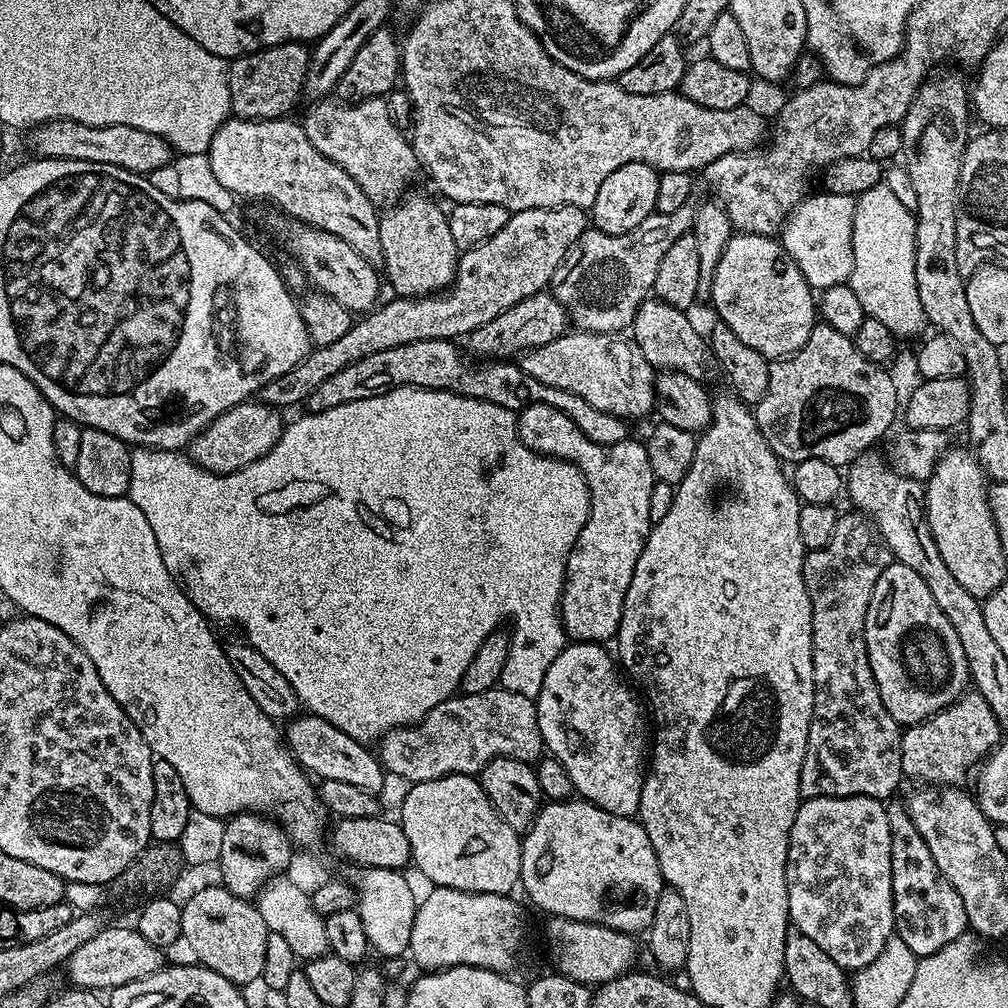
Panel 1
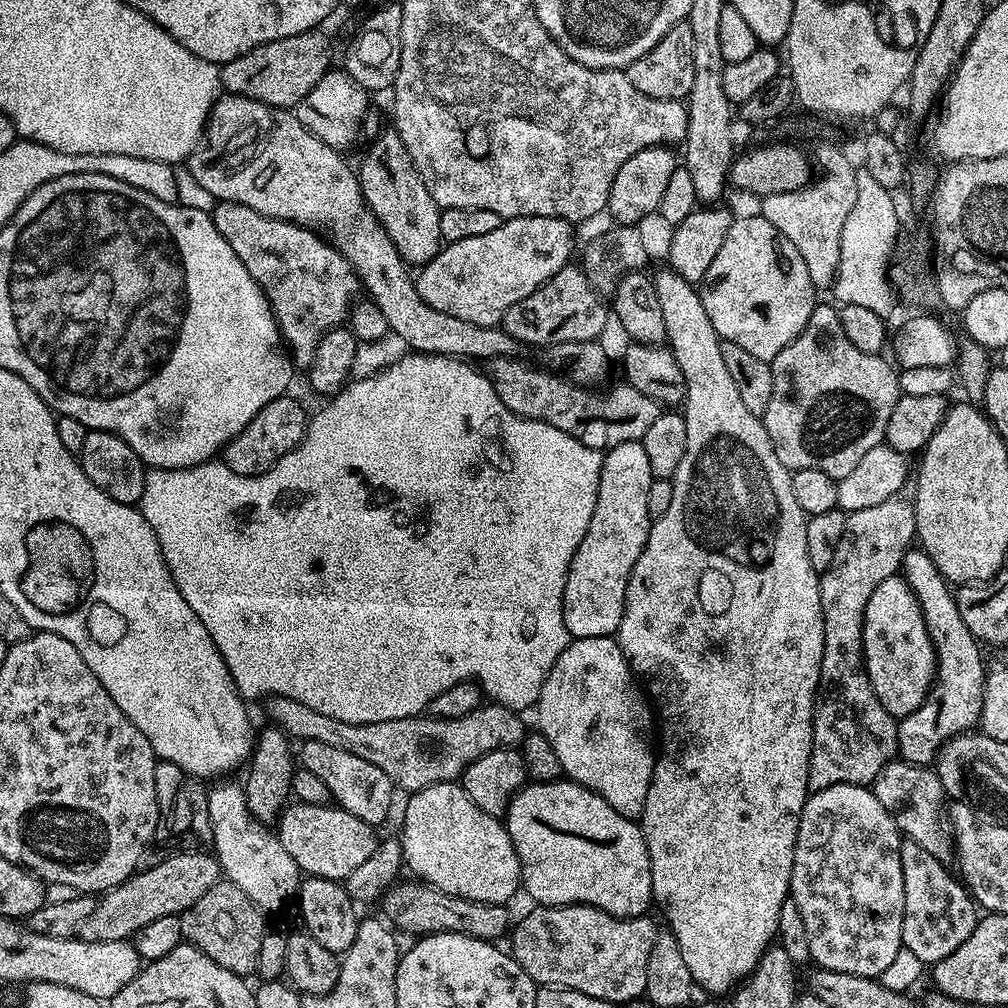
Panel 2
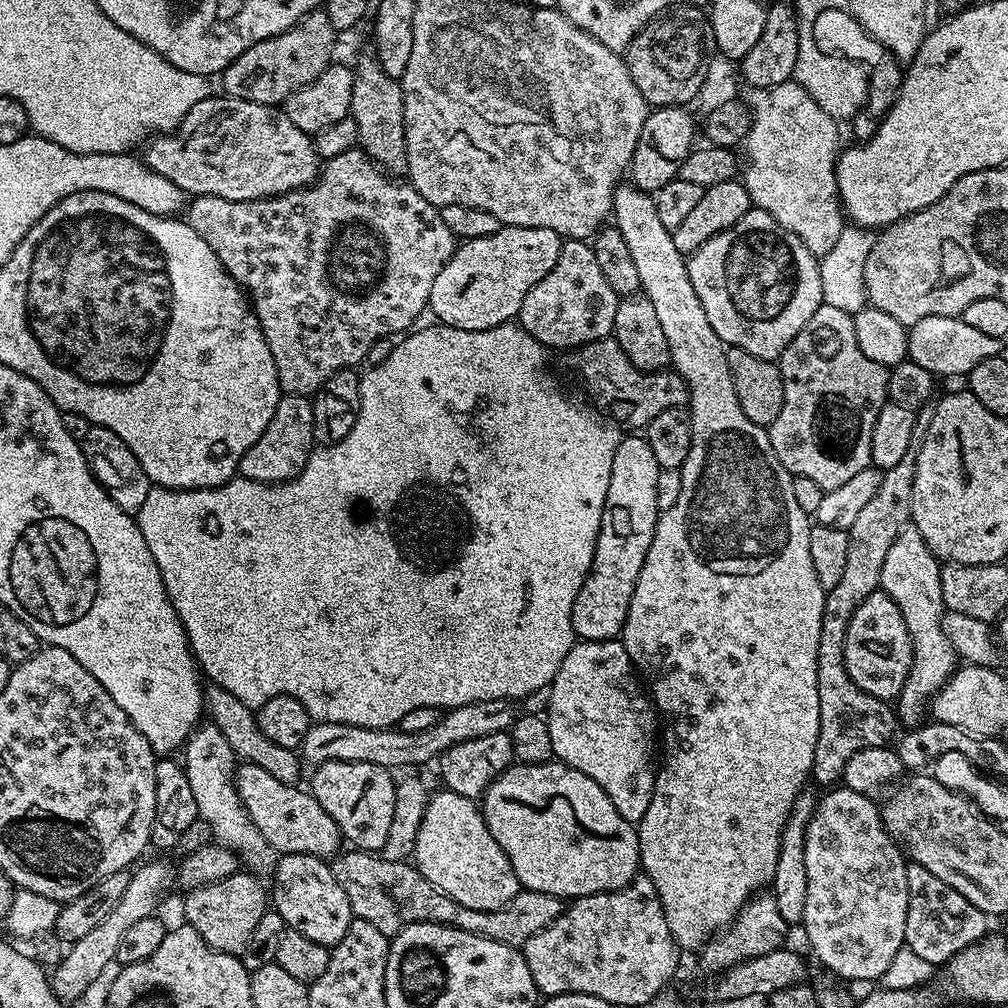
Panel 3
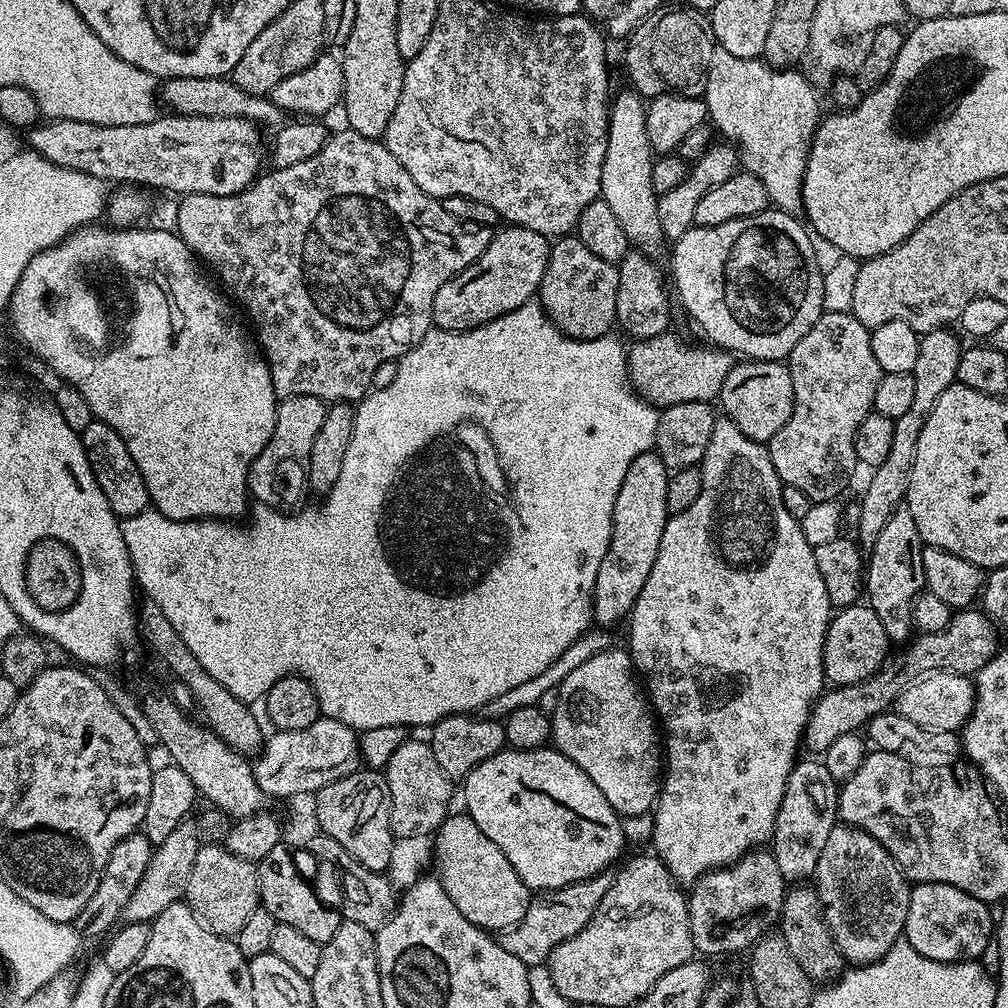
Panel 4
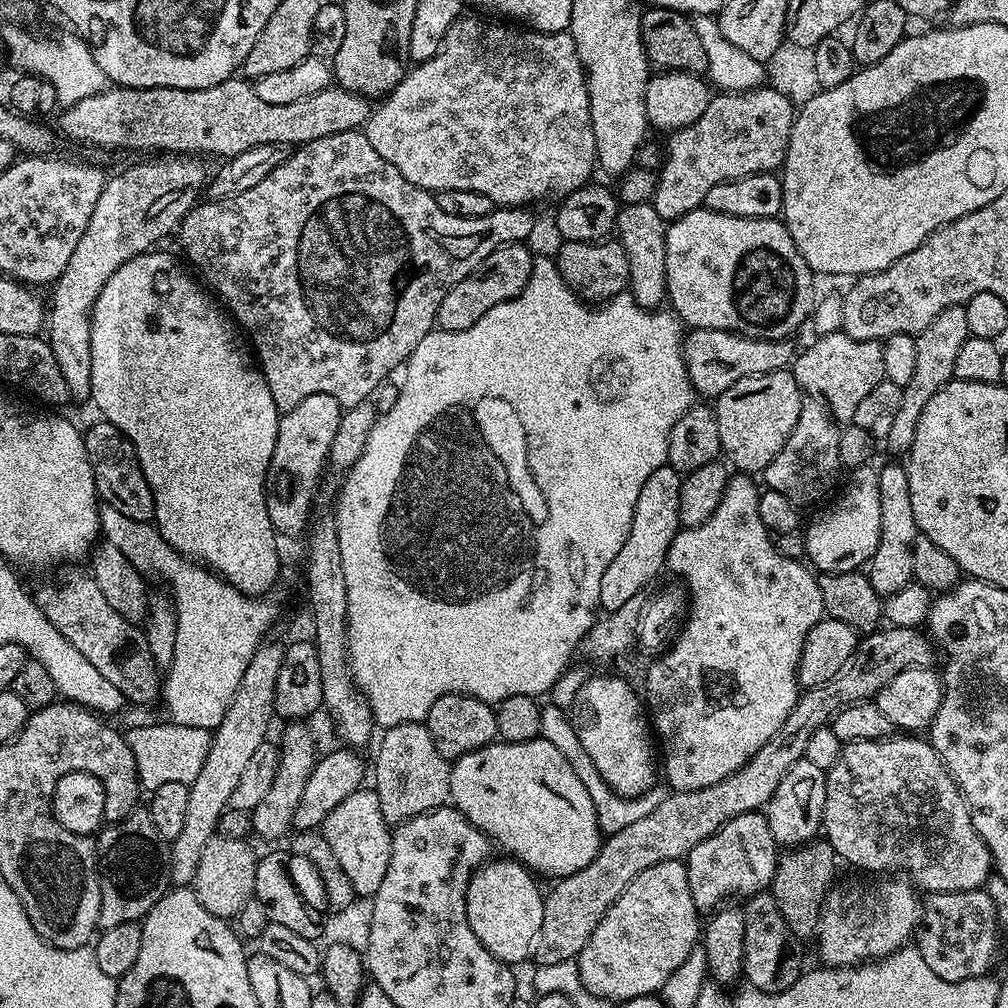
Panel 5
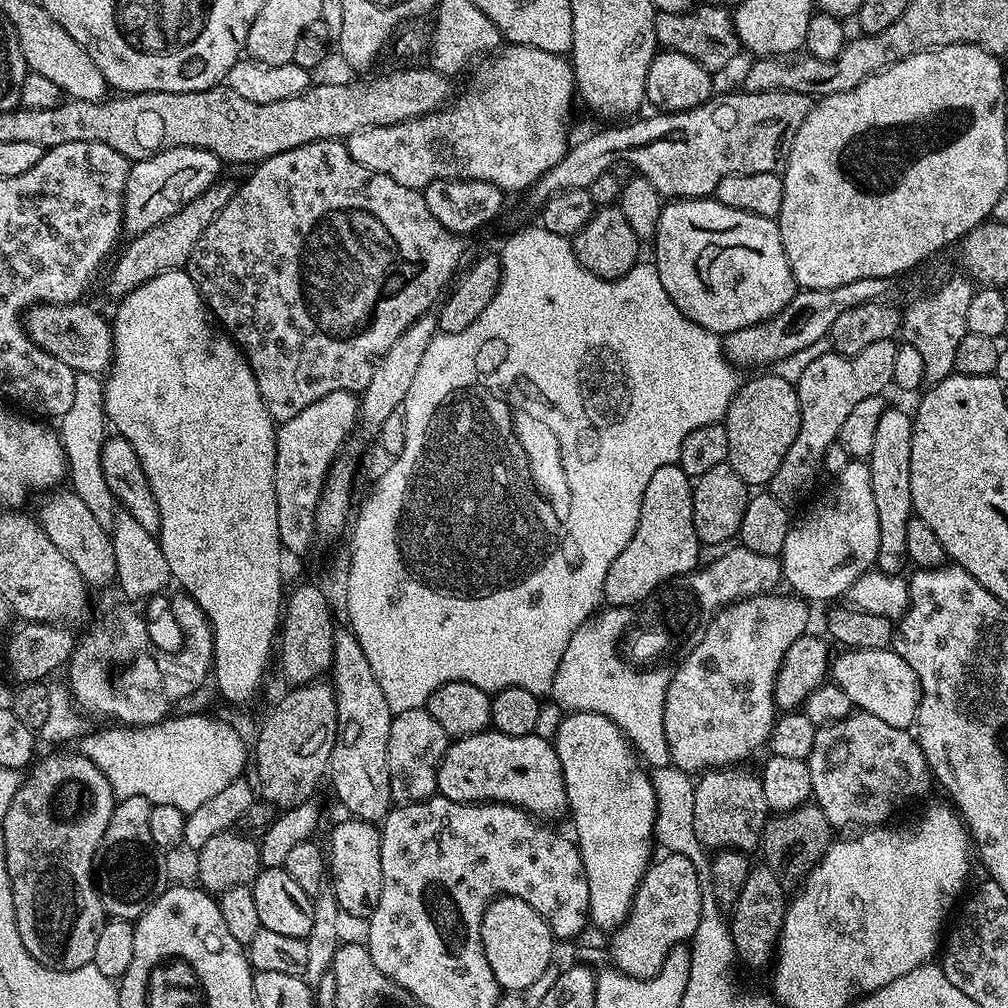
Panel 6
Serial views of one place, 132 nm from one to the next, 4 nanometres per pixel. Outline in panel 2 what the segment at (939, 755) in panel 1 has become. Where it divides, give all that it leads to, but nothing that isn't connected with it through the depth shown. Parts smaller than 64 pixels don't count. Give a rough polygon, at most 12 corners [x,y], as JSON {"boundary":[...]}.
{"boundary":[[919,546],[902,575],[936,651],[898,756],[928,766],[979,725],[986,667],[953,589]]}

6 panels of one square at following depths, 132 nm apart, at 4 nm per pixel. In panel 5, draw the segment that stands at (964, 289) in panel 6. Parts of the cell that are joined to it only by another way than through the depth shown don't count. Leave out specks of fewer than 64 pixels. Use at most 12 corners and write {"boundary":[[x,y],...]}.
{"boundary":[[950,306],[916,336],[914,375],[886,444],[914,446],[926,402],[954,379],[969,338],[966,310]]}

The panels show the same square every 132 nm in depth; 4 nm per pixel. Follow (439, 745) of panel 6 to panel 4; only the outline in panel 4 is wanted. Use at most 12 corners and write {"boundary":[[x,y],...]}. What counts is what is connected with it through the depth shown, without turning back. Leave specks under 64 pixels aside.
{"boundary":[[427,741],[390,755],[393,837],[430,836],[449,815],[452,782]]}

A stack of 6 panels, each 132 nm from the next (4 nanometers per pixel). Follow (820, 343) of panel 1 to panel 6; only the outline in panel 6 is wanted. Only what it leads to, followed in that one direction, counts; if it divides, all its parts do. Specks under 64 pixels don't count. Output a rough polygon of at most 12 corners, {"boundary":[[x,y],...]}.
{"boundary":[[895,339],[813,355],[795,381],[798,438],[766,485],[800,504],[842,422],[894,378]]}

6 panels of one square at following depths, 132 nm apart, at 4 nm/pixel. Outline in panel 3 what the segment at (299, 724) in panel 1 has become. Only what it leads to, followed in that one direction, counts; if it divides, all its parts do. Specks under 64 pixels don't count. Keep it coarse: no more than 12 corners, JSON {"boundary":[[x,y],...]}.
{"boundary":[[370,762],[315,765],[312,797],[353,849],[379,853],[397,781]]}

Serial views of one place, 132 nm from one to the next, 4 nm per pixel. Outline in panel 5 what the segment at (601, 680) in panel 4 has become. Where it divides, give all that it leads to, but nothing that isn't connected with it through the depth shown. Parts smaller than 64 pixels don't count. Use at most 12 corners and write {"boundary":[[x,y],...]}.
{"boundary":[[589,677],[570,712],[583,749],[622,797],[658,784],[645,701]]}

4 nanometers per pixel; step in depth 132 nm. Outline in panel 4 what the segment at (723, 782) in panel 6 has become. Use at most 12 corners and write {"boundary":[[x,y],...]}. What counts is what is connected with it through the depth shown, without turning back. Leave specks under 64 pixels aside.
{"boundary":[[768,850],[707,872],[686,896],[693,949],[751,949],[779,921]]}

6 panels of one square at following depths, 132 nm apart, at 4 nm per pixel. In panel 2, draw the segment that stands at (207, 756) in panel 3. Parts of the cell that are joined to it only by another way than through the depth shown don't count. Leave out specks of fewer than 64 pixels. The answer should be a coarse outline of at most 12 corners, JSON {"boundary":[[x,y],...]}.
{"boundary":[[220,780],[207,806],[225,879],[260,911],[297,897],[300,867]]}

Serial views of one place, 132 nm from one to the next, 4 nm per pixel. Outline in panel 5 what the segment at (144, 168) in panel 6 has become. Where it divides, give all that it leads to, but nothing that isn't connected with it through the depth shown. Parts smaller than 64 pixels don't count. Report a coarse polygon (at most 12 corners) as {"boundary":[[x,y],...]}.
{"boundary":[[198,159],[109,175],[51,285],[46,339],[73,401],[90,386],[90,315],[118,266],[177,231]]}

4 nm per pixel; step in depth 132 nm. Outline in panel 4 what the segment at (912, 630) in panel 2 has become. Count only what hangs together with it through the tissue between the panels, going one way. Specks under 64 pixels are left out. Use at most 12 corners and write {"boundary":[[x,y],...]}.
{"boundary":[[867,603],[841,608],[824,636],[824,678],[857,684],[890,655]]}

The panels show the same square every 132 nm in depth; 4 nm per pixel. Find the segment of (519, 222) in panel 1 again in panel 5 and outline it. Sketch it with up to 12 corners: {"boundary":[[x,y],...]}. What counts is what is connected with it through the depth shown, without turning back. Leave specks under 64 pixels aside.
{"boundary":[[527,243],[494,250],[442,298],[436,328],[466,330],[522,294]]}

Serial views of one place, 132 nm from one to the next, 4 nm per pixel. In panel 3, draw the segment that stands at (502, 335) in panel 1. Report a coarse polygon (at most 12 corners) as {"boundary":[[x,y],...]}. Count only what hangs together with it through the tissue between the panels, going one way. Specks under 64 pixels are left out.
{"boundary":[[565,239],[522,298],[545,349],[612,336],[620,300],[588,240]]}

